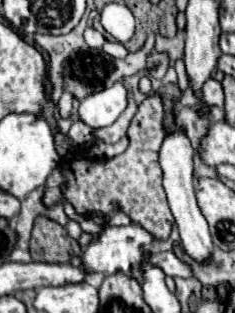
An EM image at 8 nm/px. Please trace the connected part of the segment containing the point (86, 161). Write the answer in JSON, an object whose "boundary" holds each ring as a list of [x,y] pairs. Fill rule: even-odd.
{"boundary":[[[149,95],[141,105],[139,111],[135,113],[135,117],[129,123],[127,129],[127,137],[129,137],[129,147],[127,151],[123,151],[121,155],[115,155],[111,159],[97,159],[97,157],[67,157],[49,177],[45,183],[45,191],[43,191],[43,205],[45,207],[53,207],[59,201],[69,201],[75,211],[79,215],[95,215],[95,213],[103,213],[109,215],[113,211],[123,211],[131,217],[131,221],[143,225],[155,239],[167,239],[173,227],[173,215],[169,211],[167,205],[167,197],[161,185],[161,167],[159,167],[159,147],[163,141],[163,103],[161,97]]]}

